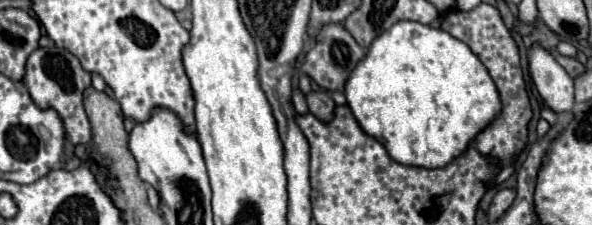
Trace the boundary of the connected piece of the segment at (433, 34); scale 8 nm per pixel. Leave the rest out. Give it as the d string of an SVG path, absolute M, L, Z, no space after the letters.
M399 21L386 29L368 47L364 59L350 73L344 87L346 103L366 135L378 139L388 155L400 165L416 167L444 167L454 157L464 153L470 141L482 131L494 115L502 109L498 91L482 61L470 47L442 29L422 25L415 21Z

